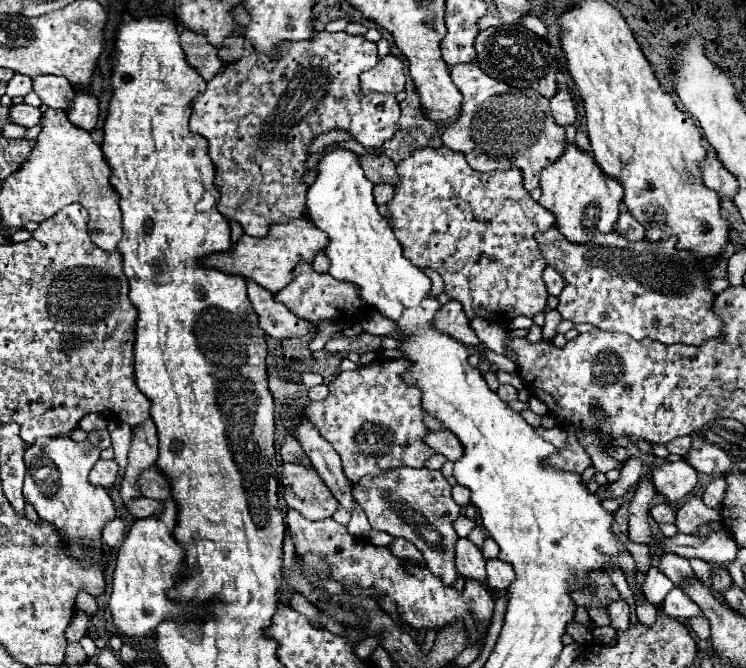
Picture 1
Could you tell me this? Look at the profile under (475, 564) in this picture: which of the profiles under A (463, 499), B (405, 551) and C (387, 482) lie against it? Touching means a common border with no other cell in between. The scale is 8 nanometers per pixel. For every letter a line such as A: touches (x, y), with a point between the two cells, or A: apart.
A: apart
B: apart
C: touches (454, 556)

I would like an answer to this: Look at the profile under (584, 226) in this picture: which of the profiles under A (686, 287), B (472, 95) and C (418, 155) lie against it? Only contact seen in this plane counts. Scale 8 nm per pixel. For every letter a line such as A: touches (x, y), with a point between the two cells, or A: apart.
A: touches (581, 242)
B: touches (549, 164)
C: touches (548, 210)

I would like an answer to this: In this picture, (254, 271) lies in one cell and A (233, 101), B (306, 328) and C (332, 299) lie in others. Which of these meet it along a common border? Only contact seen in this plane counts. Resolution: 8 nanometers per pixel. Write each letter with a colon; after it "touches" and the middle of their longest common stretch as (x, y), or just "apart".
A: touches (269, 226)
B: touches (261, 285)
C: touches (292, 275)

